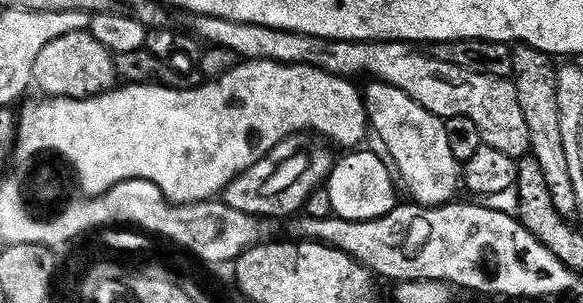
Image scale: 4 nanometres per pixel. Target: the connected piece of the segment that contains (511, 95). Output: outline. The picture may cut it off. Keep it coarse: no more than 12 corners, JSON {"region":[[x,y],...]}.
{"region":[[196,17],[196,35],[242,61],[302,64],[405,91],[466,117],[516,160],[530,136],[514,81],[412,44],[324,40]]}

